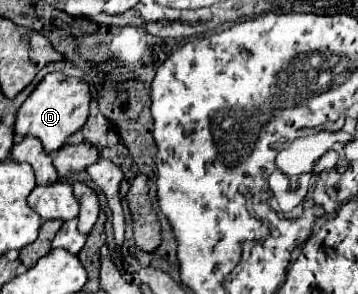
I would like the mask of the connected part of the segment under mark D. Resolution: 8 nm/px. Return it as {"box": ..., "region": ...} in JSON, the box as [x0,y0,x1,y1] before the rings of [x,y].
{"box":[16,73,90,153],"region":[[[48,73],[18,109],[16,135],[26,137],[26,133],[38,137],[48,153],[56,153],[66,145],[66,139],[76,133],[86,121],[90,111],[90,87],[78,77],[66,77],[64,73]]]}

